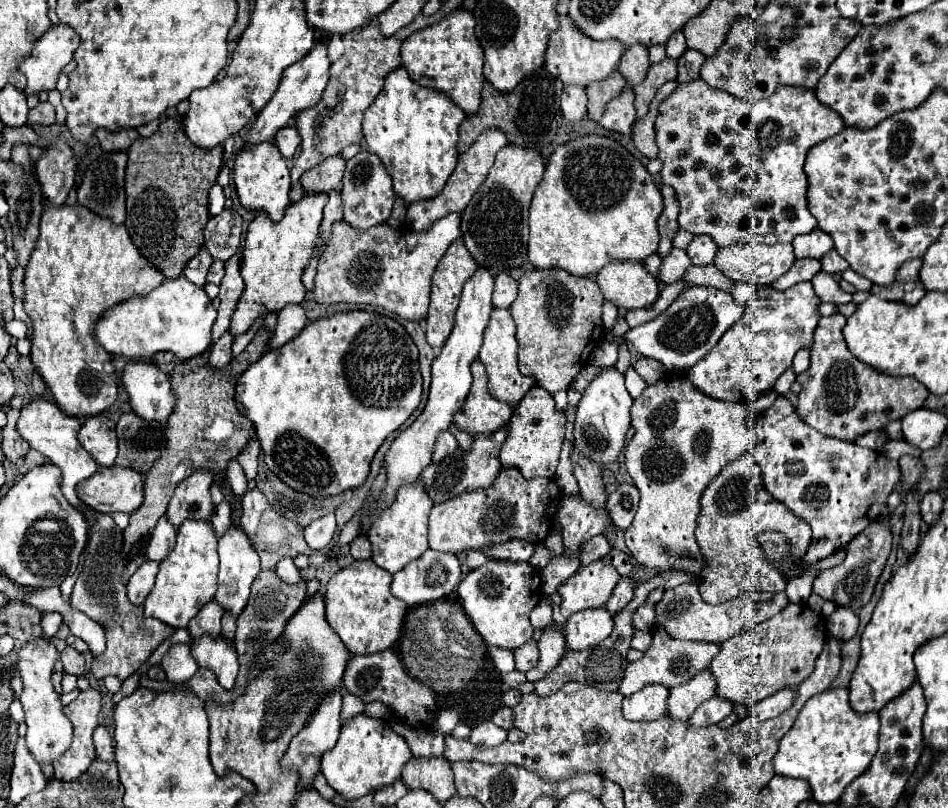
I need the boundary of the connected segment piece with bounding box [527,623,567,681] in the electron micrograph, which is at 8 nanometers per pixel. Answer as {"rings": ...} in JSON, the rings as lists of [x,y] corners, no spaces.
{"rings":[[[551,623],[543,629],[539,641],[539,651],[541,651],[541,661],[537,669],[527,671],[527,681],[539,681],[549,669],[553,669],[553,665],[557,665],[557,661],[561,659],[561,655],[565,653],[565,633],[563,627],[557,623]]]}

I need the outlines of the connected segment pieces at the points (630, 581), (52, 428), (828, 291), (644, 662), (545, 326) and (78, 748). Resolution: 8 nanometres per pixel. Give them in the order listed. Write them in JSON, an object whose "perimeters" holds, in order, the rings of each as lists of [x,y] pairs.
{"perimeters":[[[[621,577],[619,583],[617,583],[617,587],[613,589],[611,599],[607,601],[605,607],[615,615],[617,611],[621,611],[621,609],[633,599],[633,595],[635,595],[635,587],[637,587],[637,581],[635,581],[633,577]]],[[[35,399],[33,403],[25,405],[21,409],[21,417],[17,421],[17,431],[19,435],[39,453],[43,453],[53,465],[57,465],[61,469],[61,491],[67,497],[67,501],[79,509],[85,511],[85,503],[77,497],[75,493],[75,485],[87,477],[91,477],[97,471],[97,463],[89,457],[89,453],[79,445],[77,441],[77,433],[79,433],[81,421],[65,417],[61,413],[61,409],[55,403],[47,403],[45,399]]],[[[819,271],[813,279],[811,279],[813,289],[815,289],[815,295],[821,299],[822,302],[835,303],[849,303],[851,301],[851,295],[841,291],[837,281],[829,275],[829,273],[823,273]]],[[[655,627],[653,629],[653,643],[651,643],[651,647],[643,653],[643,657],[639,661],[629,663],[619,691],[627,697],[627,695],[643,689],[645,685],[651,685],[651,683],[659,683],[659,685],[665,685],[665,687],[671,689],[675,685],[681,685],[681,683],[689,681],[697,671],[707,669],[717,653],[719,653],[719,645],[673,639],[665,629]]],[[[531,269],[525,271],[519,279],[519,295],[513,301],[511,315],[517,325],[517,341],[519,341],[519,371],[533,375],[541,387],[545,387],[551,395],[559,389],[567,389],[573,381],[573,377],[581,371],[585,365],[583,359],[587,359],[587,345],[589,355],[593,347],[601,341],[603,335],[603,323],[601,323],[601,291],[593,277],[573,277],[571,273],[563,269]]],[[[97,689],[81,691],[75,701],[63,707],[63,713],[73,723],[73,741],[71,747],[51,763],[59,781],[75,781],[95,759],[93,731],[99,725],[99,711],[101,693]]]]}

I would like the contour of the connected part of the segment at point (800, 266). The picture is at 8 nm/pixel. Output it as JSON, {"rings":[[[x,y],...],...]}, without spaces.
{"rings":[[[795,259],[793,267],[791,267],[787,273],[783,273],[783,275],[773,283],[773,287],[785,291],[785,289],[789,289],[789,287],[793,287],[793,285],[797,285],[797,283],[801,283],[801,281],[809,281],[819,269],[821,269],[819,259]]]}

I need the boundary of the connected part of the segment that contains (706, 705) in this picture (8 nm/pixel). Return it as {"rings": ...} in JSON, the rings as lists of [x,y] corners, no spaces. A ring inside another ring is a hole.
{"rings":[[[719,695],[703,701],[695,713],[691,715],[689,723],[695,727],[705,727],[705,725],[717,725],[721,719],[725,719],[729,713],[733,713],[735,705],[729,699],[723,699]]]}

